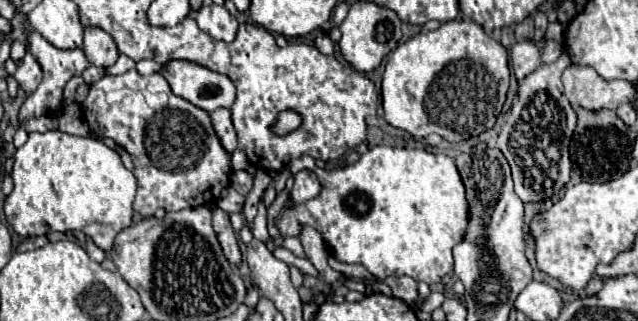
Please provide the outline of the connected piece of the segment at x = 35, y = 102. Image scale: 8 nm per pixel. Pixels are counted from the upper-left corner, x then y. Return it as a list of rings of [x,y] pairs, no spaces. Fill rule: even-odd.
[[[29,31],[27,33],[27,47],[29,51],[33,53],[33,57],[37,59],[37,63],[41,65],[43,69],[43,81],[41,85],[25,99],[21,111],[19,111],[19,121],[21,125],[27,123],[27,119],[31,117],[41,117],[41,115],[59,115],[63,111],[63,87],[65,83],[75,77],[75,75],[81,75],[87,67],[89,67],[89,61],[87,57],[83,55],[81,49],[71,49],[71,51],[65,51],[65,49],[57,49],[53,47],[43,35],[39,35],[37,31]]]

